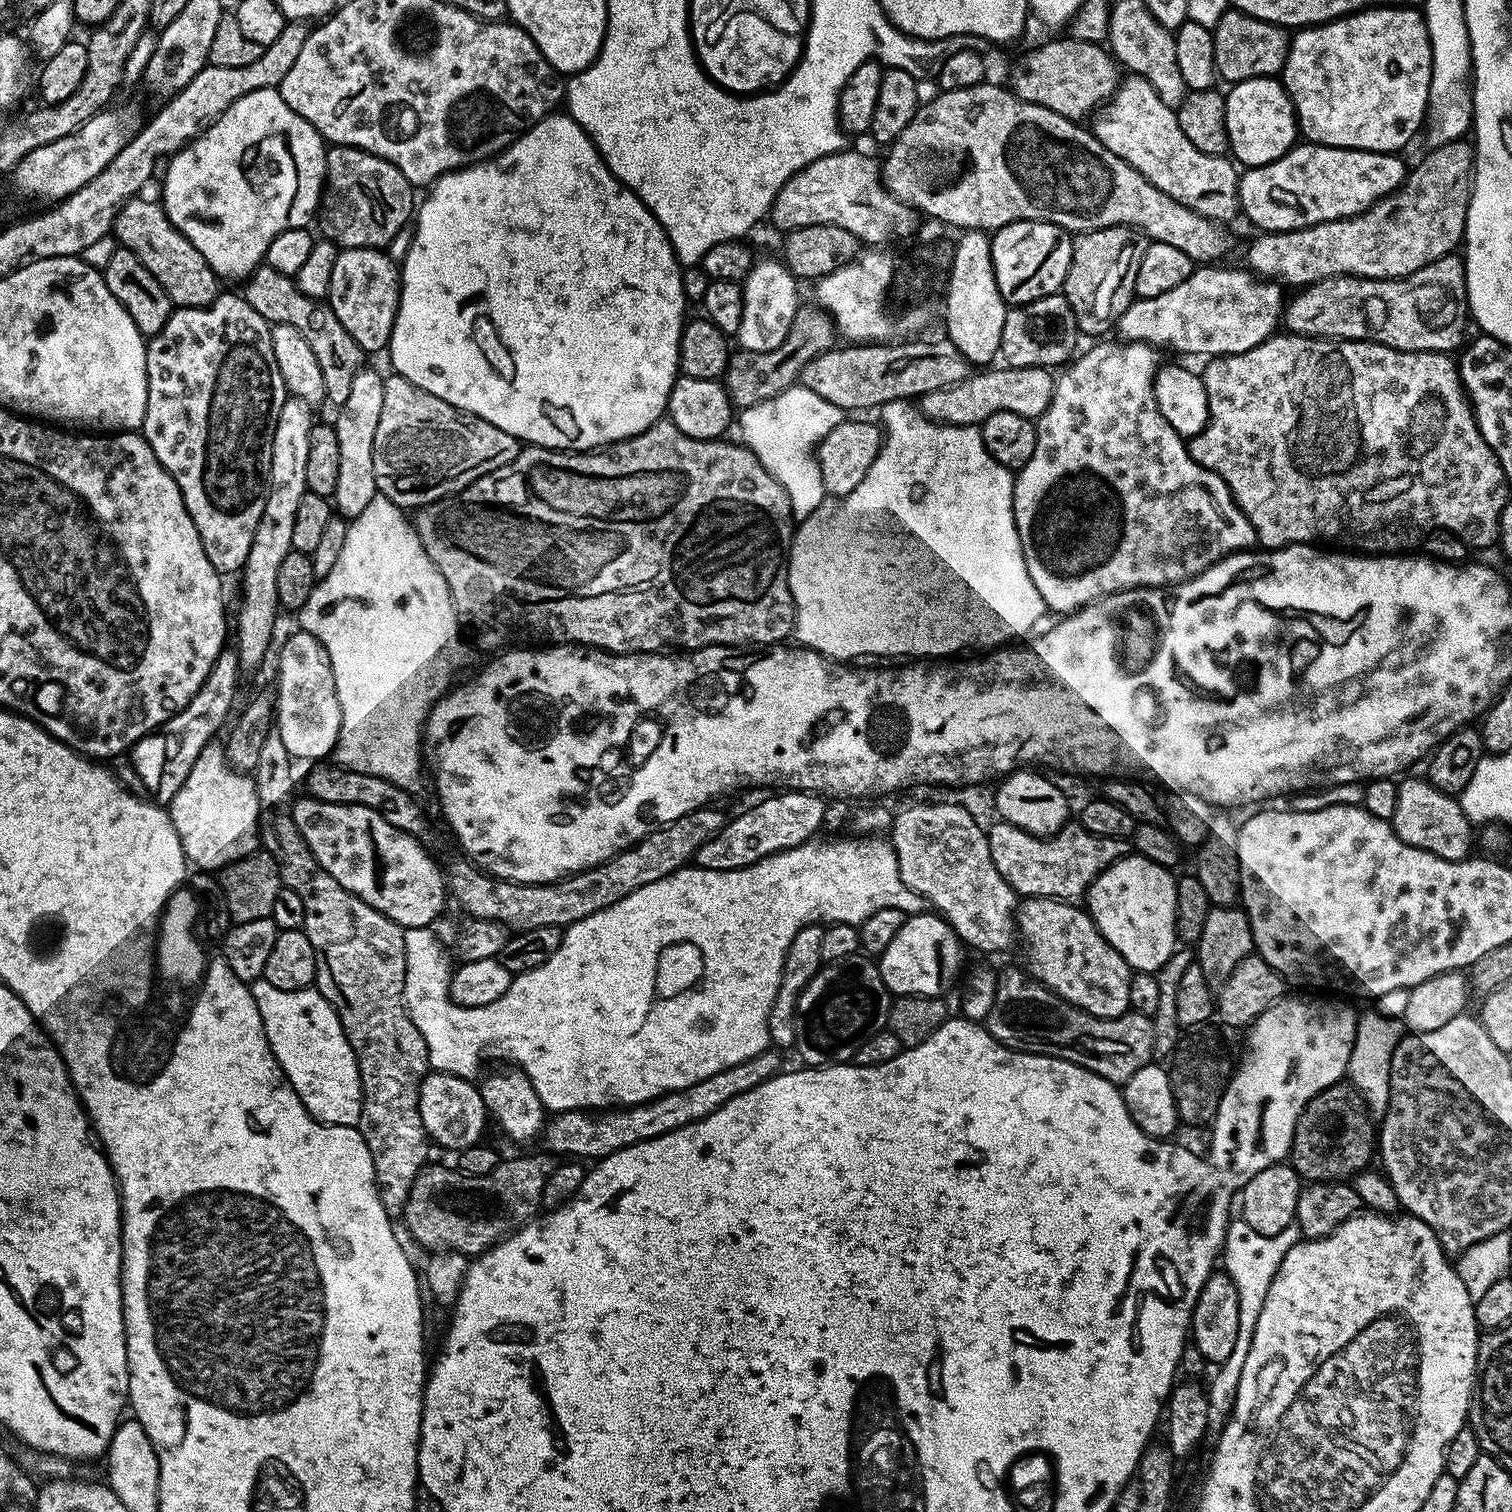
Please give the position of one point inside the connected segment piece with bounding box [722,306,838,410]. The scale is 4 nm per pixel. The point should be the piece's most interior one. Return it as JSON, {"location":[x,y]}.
{"location":[751,377]}

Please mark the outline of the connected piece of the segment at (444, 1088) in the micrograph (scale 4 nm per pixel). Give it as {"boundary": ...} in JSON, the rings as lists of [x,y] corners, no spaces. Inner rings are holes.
{"boundary":[[[429,1071],[420,1084],[420,1097],[418,1098],[418,1110],[422,1114],[422,1126],[428,1133],[429,1141],[441,1144],[444,1148],[453,1148],[453,1153],[458,1154],[464,1148],[469,1148],[481,1143],[484,1132],[484,1123],[489,1123],[488,1109],[484,1106],[484,1099],[479,1087],[472,1080],[464,1080],[454,1074]]]}

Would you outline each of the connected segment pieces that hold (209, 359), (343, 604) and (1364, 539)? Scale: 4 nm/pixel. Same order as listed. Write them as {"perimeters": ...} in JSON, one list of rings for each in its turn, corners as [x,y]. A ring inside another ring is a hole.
{"perimeters":[[[[221,291],[204,308],[177,307],[166,322],[166,326],[156,336],[147,341],[146,378],[148,379],[148,397],[146,398],[146,414],[142,425],[144,441],[154,450],[158,462],[174,478],[178,490],[182,494],[182,502],[198,530],[198,538],[202,538],[202,550],[206,550],[206,558],[210,558],[210,566],[221,574],[239,573],[250,554],[250,546],[254,542],[254,530],[258,530],[258,518],[262,518],[262,510],[268,497],[268,479],[270,478],[270,450],[274,442],[274,430],[278,422],[278,414],[286,399],[286,389],[282,382],[282,374],[278,370],[278,362],[274,362],[274,346],[270,342],[272,333],[269,322],[246,302],[243,295]]],[[[379,494],[374,497],[370,506],[366,506],[366,510],[362,510],[362,514],[358,514],[349,523],[346,542],[342,546],[342,551],[338,553],[338,562],[334,562],[334,570],[330,570],[330,574],[319,577],[314,594],[310,594],[306,606],[300,608],[298,619],[300,619],[299,627],[303,631],[314,634],[314,638],[318,638],[318,642],[322,642],[322,646],[330,658],[334,686],[340,703],[340,737],[336,740],[335,763],[339,764],[341,768],[349,768],[351,772],[374,774],[378,778],[386,778],[390,782],[394,782],[394,786],[399,788],[416,790],[420,784],[419,778],[416,777],[420,772],[420,764],[422,768],[422,729],[425,722],[428,721],[428,712],[435,706],[436,701],[449,691],[450,685],[453,683],[453,681],[451,682],[452,675],[455,674],[456,667],[463,662],[469,645],[466,640],[466,645],[464,645],[464,640],[460,637],[462,625],[460,619],[456,617],[454,602],[450,598],[450,586],[446,586],[446,578],[442,578],[442,570],[438,570],[438,566],[434,566],[434,562],[430,562],[430,554],[426,554],[413,521],[409,517],[407,520],[404,516],[407,515],[393,500],[387,500],[385,496]]],[[[1273,334],[1258,346],[1254,346],[1242,354],[1218,356],[1209,359],[1207,363],[1205,363],[1208,365],[1205,366],[1204,372],[1202,371],[1202,379],[1206,386],[1206,398],[1208,399],[1208,425],[1206,425],[1198,435],[1191,437],[1191,439],[1187,441],[1188,452],[1194,458],[1194,462],[1198,462],[1206,470],[1218,474],[1226,482],[1230,494],[1236,500],[1236,505],[1242,510],[1242,514],[1246,514],[1250,526],[1254,526],[1257,541],[1259,541],[1265,549],[1285,548],[1288,544],[1306,544],[1309,542],[1324,542],[1320,540],[1337,540],[1337,542],[1340,543],[1337,545],[1347,546],[1349,549],[1359,550],[1364,554],[1400,554],[1405,550],[1415,549],[1412,547],[1414,547],[1415,544],[1417,547],[1417,545],[1423,541],[1425,535],[1431,532],[1433,528],[1445,528],[1454,534],[1458,534],[1458,538],[1465,540],[1469,549],[1472,550],[1476,550],[1476,548],[1488,548],[1491,544],[1495,545],[1497,543],[1500,535],[1500,515],[1504,507],[1510,502],[1510,496],[1508,496],[1509,485],[1505,481],[1504,471],[1498,462],[1498,458],[1494,454],[1494,450],[1490,450],[1486,438],[1482,438],[1482,434],[1478,430],[1476,415],[1472,412],[1472,405],[1468,399],[1468,394],[1464,391],[1464,385],[1460,383],[1460,370],[1457,361],[1453,359],[1449,353],[1400,352],[1396,348],[1391,348],[1385,344],[1376,344],[1372,340],[1325,340],[1322,336],[1280,335],[1281,334]]]]}

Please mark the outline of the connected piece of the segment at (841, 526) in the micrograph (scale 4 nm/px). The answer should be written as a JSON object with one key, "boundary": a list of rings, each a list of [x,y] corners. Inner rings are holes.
{"boundary":[[[898,399],[880,405],[883,443],[874,458],[866,478],[844,496],[825,499],[820,509],[799,521],[788,550],[788,581],[790,594],[796,607],[794,636],[803,647],[821,652],[831,660],[856,662],[859,656],[904,656],[900,658],[948,658],[963,648],[992,650],[1007,645],[1015,636],[1024,636],[1046,615],[1044,599],[1038,594],[1038,586],[1026,570],[1022,542],[1014,522],[1012,509],[1012,485],[1014,476],[1003,468],[986,450],[979,427],[966,424],[942,424],[939,420],[927,420],[912,400]]]}

